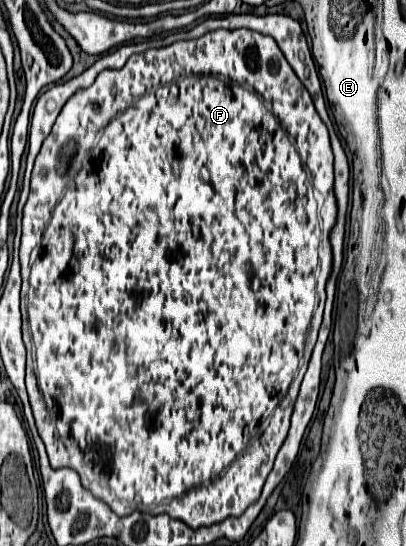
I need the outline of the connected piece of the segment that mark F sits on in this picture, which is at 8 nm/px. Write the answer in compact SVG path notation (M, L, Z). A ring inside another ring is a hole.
M246 28L214 30L206 32L198 40L180 40L170 46L150 48L142 54L134 54L124 68L100 72L90 88L80 90L80 94L74 94L64 104L50 136L44 140L35 159L30 193L23 209L19 258L22 338L27 352L25 384L28 393L28 382L38 380L38 388L42 390L42 398L48 406L46 418L38 420L40 426L36 427L46 444L50 464L54 468L68 466L78 470L84 478L84 486L90 488L100 500L108 502L118 516L128 516L134 510L150 514L166 512L168 516L182 520L192 528L200 528L222 522L228 516L238 516L258 500L264 480L272 470L276 452L288 434L292 406L323 320L326 280L332 270L328 232L336 223L337 216L336 198L332 190L332 162L334 156L330 150L330 138L326 138L326 126L318 118L318 112L310 102L310 94L306 94L302 82L294 70L290 70L290 64L286 62L278 44L270 36L250 32ZM70 140L78 144L78 152L72 157L74 162L70 162L70 158L60 158L62 146ZM268 416L270 426L258 432L260 422Z

